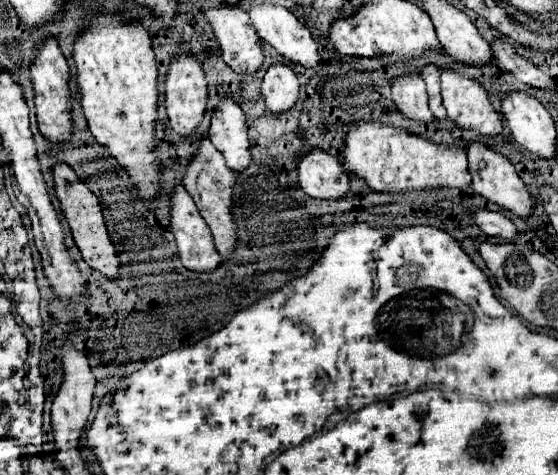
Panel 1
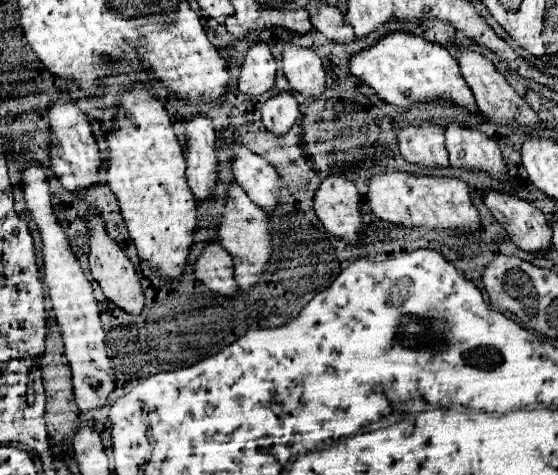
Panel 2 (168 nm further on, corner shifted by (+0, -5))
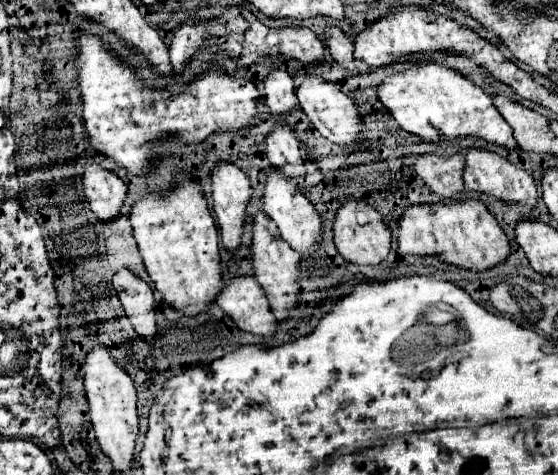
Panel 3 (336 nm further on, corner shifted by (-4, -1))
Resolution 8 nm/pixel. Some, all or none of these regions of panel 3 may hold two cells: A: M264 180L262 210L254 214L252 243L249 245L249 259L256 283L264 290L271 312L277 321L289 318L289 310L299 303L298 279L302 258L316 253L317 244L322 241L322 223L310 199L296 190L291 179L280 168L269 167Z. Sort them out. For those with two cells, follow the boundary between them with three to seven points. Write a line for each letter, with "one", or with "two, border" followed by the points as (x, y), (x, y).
A: two, border (263, 212), (274, 222), (283, 239), (302, 257)

